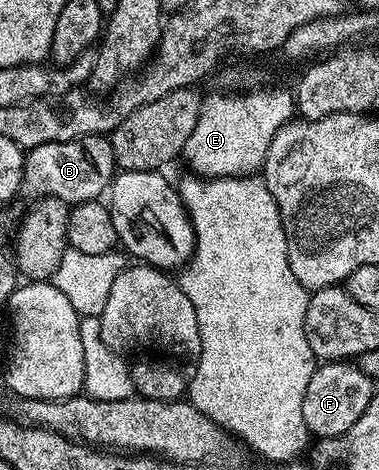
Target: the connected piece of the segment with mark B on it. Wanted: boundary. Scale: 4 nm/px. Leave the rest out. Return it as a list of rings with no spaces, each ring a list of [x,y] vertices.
[[[105,135],[43,143],[25,154],[24,188],[37,197],[63,199],[71,207],[98,200],[108,190],[114,176],[113,148]]]

